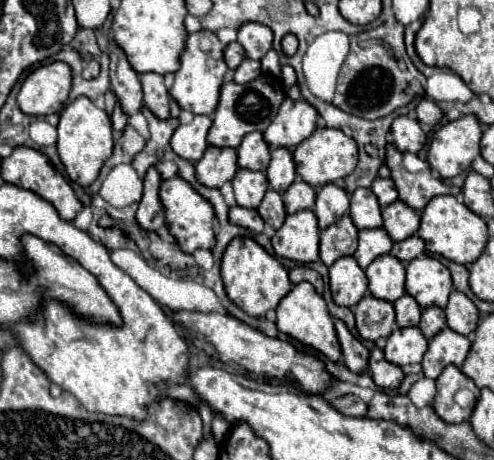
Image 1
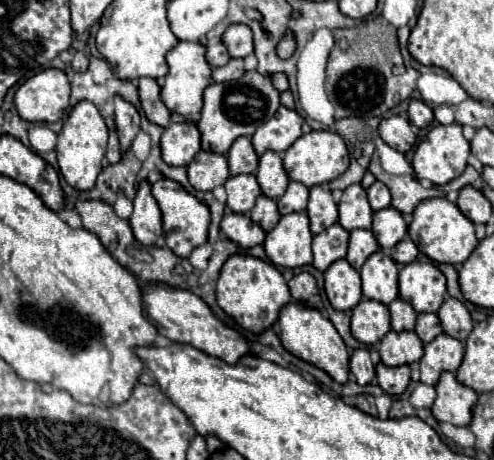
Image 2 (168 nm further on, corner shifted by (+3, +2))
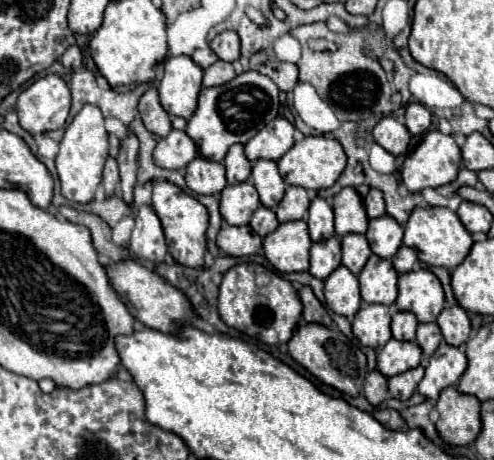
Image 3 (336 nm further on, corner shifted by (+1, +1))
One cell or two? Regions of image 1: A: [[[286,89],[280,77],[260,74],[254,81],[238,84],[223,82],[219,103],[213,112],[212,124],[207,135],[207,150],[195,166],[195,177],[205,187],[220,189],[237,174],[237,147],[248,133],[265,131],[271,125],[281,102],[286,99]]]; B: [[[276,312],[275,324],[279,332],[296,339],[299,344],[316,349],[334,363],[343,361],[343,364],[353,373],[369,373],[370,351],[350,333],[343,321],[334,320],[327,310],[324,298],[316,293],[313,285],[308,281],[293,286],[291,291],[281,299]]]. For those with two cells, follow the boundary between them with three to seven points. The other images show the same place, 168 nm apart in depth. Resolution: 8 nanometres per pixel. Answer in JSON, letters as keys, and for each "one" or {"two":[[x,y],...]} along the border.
{"A":{"two":[[208,146],[231,147],[235,150]]},"B":{"two":[[334,320],[334,330],[338,338],[343,360]]}}

